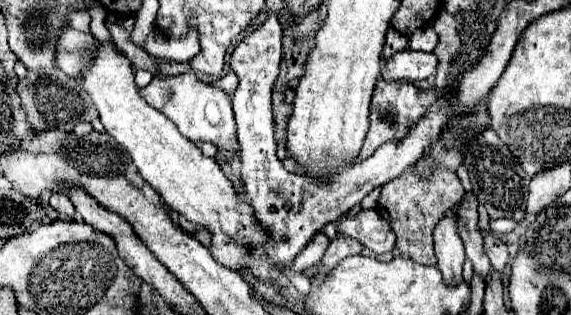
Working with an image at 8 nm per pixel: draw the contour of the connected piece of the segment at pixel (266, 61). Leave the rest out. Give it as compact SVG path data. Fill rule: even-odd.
M268 16L258 24L230 54L230 68L238 76L240 84L232 96L234 116L238 128L240 144L240 162L242 162L242 182L244 194L254 206L254 218L266 230L268 240L264 242L266 260L276 268L286 268L298 252L322 230L324 224L346 214L354 204L374 188L386 184L400 176L410 164L418 162L424 156L424 150L438 138L442 126L450 116L450 100L438 98L428 114L410 130L410 134L400 142L386 142L380 146L368 160L354 164L340 174L326 176L326 180L310 178L302 174L288 172L282 162L276 158L276 140L274 140L274 122L272 122L272 88L280 74L278 66L282 60L282 26L276 16Z

